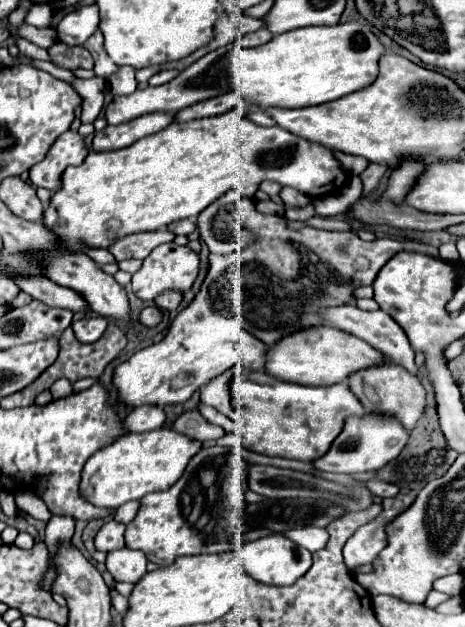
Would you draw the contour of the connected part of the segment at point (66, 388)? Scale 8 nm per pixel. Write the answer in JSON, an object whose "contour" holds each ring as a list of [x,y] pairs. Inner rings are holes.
{"contour":[[[58,379],[52,387],[50,387],[54,399],[60,399],[60,397],[66,397],[72,393],[72,383],[68,379]]]}

